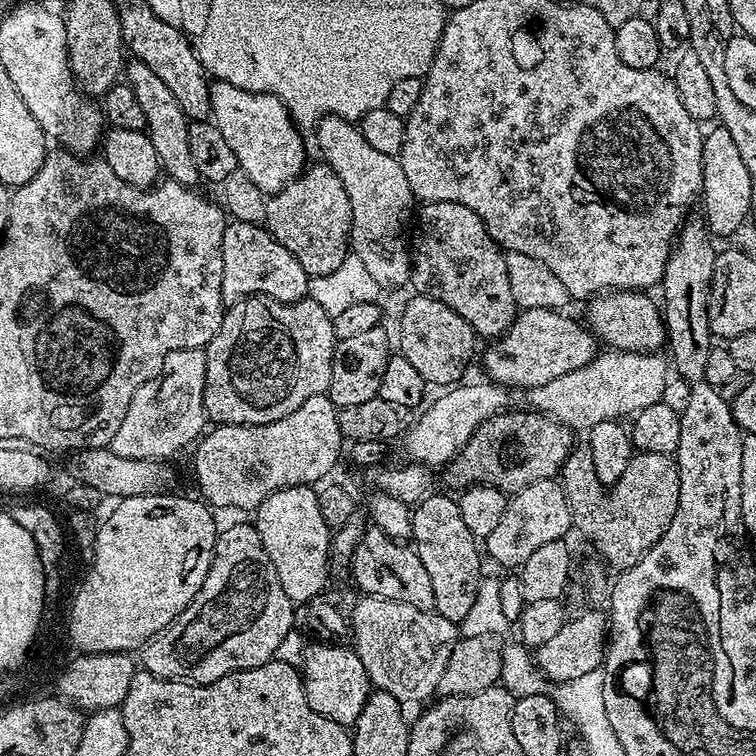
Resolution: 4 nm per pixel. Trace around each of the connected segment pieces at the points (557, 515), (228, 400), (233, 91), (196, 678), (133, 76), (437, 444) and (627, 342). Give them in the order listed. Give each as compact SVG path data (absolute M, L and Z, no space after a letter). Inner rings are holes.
M559 479L543 480L542 482L534 482L530 486L526 486L520 492L511 493L508 505L506 506L506 514L502 514L502 519L498 521L498 526L486 538L486 556L493 560L496 564L508 568L504 570L519 569L521 564L526 562L526 558L530 558L530 554L534 554L534 550L538 550L538 546L546 546L546 542L554 542L555 540L565 539L573 527L572 515L568 509L568 499L564 493L564 485Z
M248 296L225 311L218 334L208 343L204 415L213 425L265 424L278 422L286 414L294 414L311 396L323 396L330 386L330 374L336 349L332 317L318 302L310 298L284 304L269 296Z
M213 79L210 83L210 100L212 106L211 123L221 132L222 138L226 138L226 146L234 150L236 167L258 190L265 194L280 192L292 180L298 179L305 171L304 164L304 140L301 129L292 120L287 106L276 96L265 92L247 92L238 86L230 86L230 82Z
M255 523L232 524L217 535L206 582L190 606L144 645L143 671L161 680L209 684L231 672L262 666L275 657L278 644L294 628L293 611L292 600L286 598L278 574L274 574Z
M133 59L126 68L126 83L134 90L142 105L142 114L146 114L146 131L150 142L154 142L154 151L158 154L160 171L165 177L188 188L196 188L201 183L198 166L194 166L194 158L190 154L190 130L188 115L178 106L178 98L162 83L162 78L150 70L138 59Z
M483 382L484 384L461 383L459 386L449 387L432 405L419 413L420 421L409 427L403 433L404 452L409 461L423 462L429 466L446 466L466 446L466 442L492 416L499 416L509 407L509 389L500 384ZM425 411L425 412L424 412ZM424 412L424 413L423 413ZM412 428L412 429L411 429Z
M617 290L593 297L586 306L589 331L615 351L657 353L667 341L667 331L659 305L647 296L640 290Z

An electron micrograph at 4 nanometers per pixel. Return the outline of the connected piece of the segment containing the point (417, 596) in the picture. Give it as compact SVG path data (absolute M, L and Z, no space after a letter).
M374 526L365 527L352 555L351 572L356 579L355 587L363 595L406 602L406 606L414 606L423 612L434 609L434 589L426 566L422 566L422 558L418 558L418 554L411 547L390 539Z

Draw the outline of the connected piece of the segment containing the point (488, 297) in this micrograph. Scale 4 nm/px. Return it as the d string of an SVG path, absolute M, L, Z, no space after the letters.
M434 202L424 204L421 209L415 217L414 235L410 240L411 287L416 287L415 291L421 296L429 296L450 306L454 314L462 314L462 318L470 322L477 337L499 338L503 336L518 315L514 294L510 294L510 278L506 278L504 249L492 237L490 230L486 230L482 218L478 218L478 214L474 214L474 210L468 209L467 206L458 206L458 202Z

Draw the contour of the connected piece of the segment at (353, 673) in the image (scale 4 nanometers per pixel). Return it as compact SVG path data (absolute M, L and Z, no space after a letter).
M309 643L304 650L302 679L306 702L310 702L310 710L314 710L314 714L322 714L322 718L330 718L330 722L355 725L370 691L366 666L362 666L362 658L358 658L355 647Z

